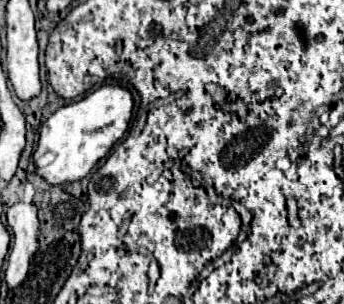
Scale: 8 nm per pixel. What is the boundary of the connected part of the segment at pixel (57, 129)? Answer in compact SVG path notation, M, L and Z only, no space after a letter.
M105 84L77 102L69 102L51 114L39 130L37 150L33 154L37 174L51 186L61 186L67 182L79 182L85 178L93 166L107 156L117 140L129 128L133 112L133 96L123 86Z

